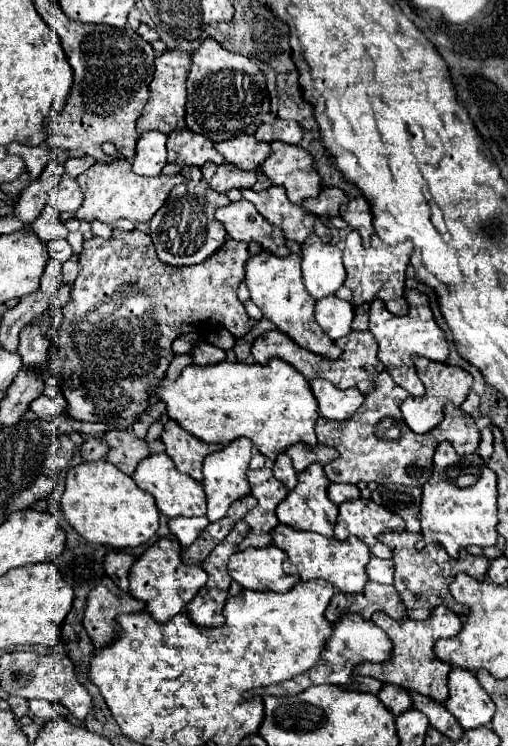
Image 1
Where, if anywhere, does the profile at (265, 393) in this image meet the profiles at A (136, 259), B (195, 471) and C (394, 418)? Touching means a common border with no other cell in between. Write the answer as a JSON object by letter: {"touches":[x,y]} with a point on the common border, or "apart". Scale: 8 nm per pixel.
{"A":{"touches":[155,386]},"B":{"touches":[192,433]},"C":{"touches":[314,429]}}

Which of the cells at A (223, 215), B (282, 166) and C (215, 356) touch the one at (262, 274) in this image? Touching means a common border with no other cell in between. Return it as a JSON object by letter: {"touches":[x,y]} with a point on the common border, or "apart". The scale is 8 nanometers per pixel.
{"A":{"touches":[275,254]},"B":"apart","C":"apart"}

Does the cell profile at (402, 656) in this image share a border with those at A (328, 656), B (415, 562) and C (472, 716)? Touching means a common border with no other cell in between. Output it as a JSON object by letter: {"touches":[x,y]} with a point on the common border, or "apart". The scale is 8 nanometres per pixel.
{"A":{"touches":[377,662]},"B":{"touches":[432,612]},"C":{"touches":[447,685]}}

